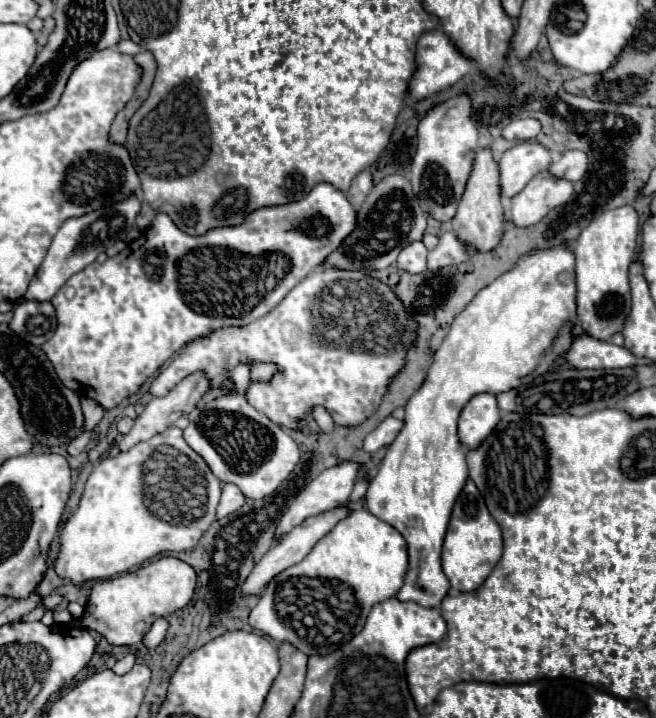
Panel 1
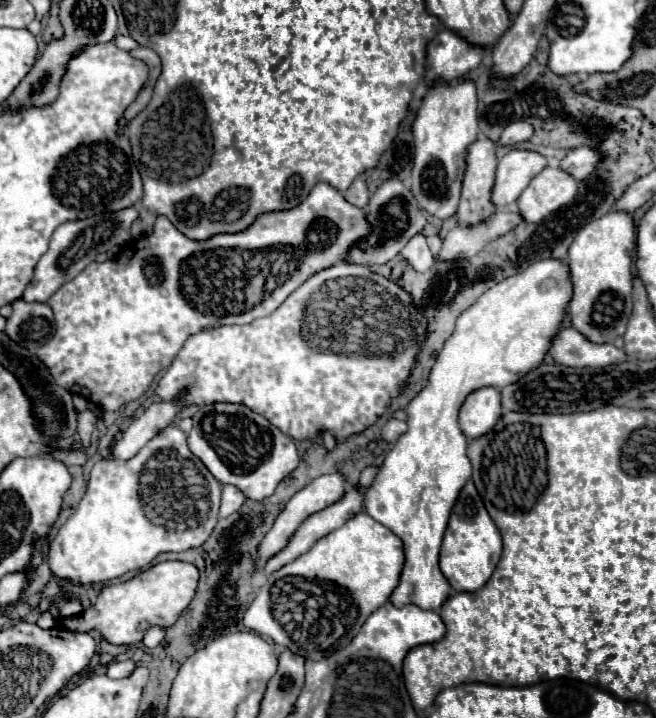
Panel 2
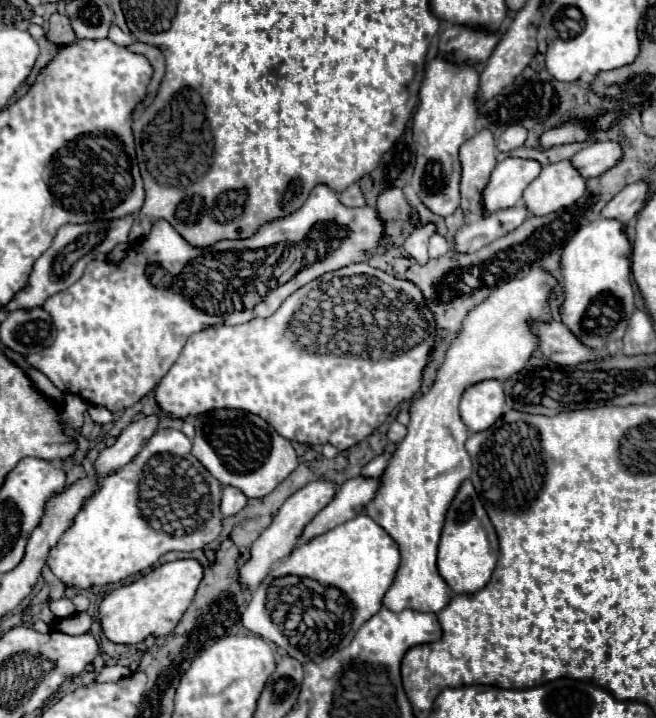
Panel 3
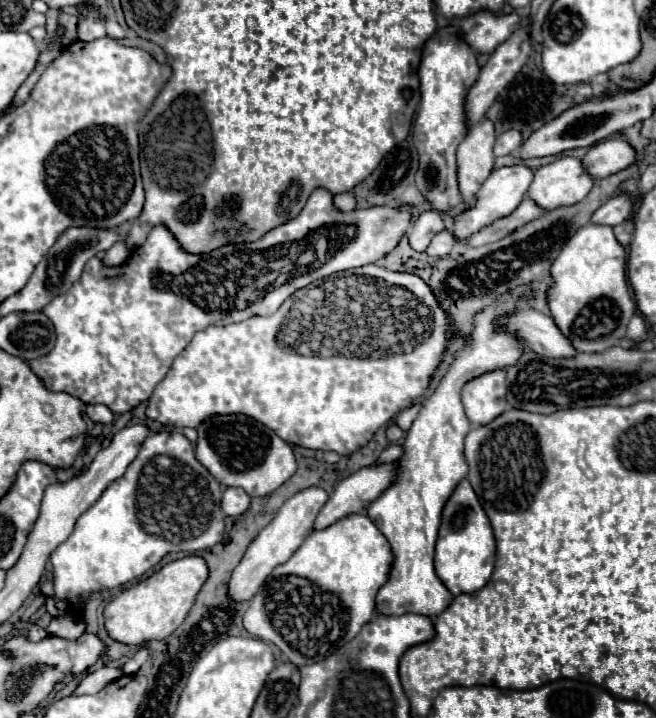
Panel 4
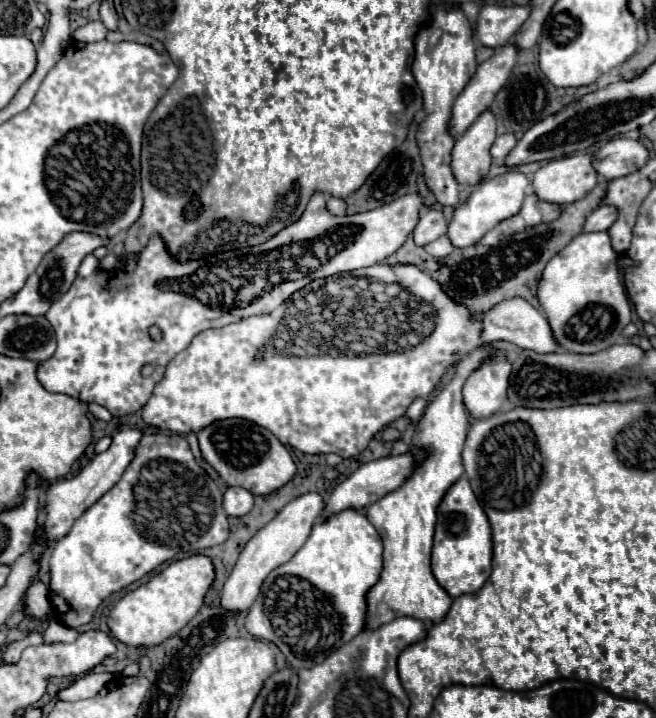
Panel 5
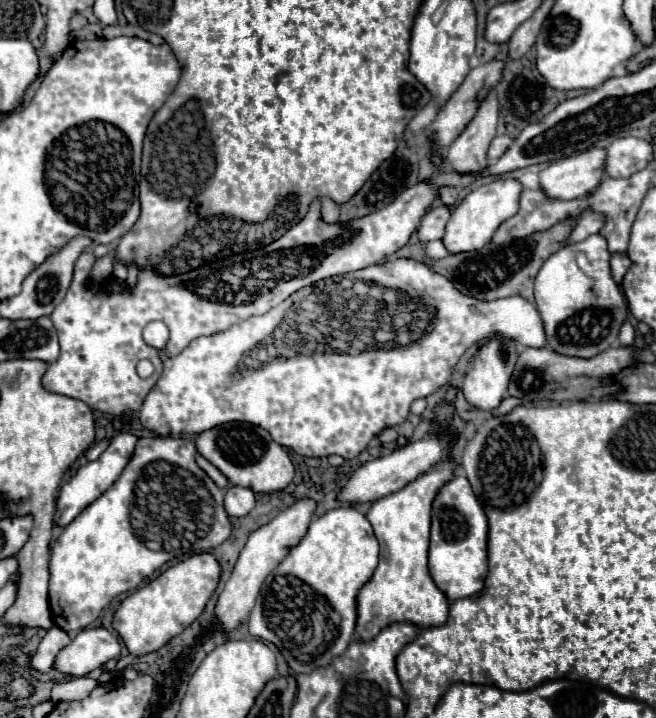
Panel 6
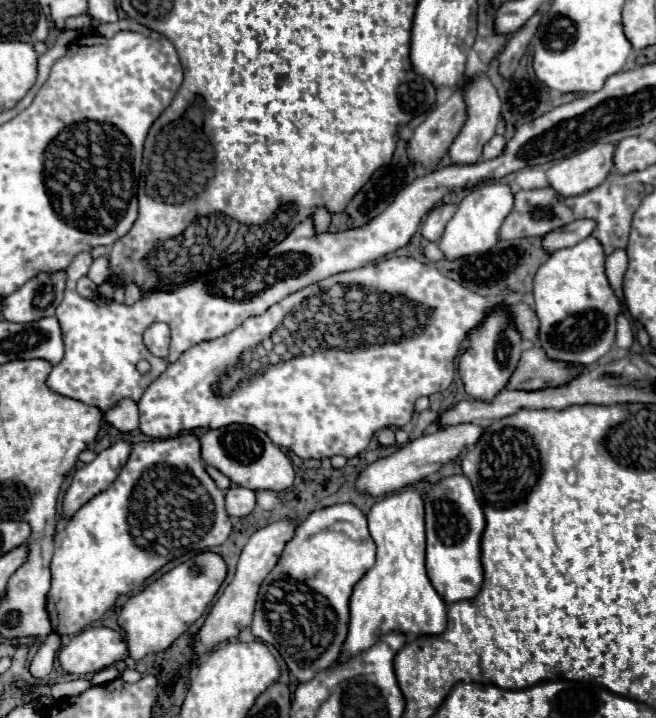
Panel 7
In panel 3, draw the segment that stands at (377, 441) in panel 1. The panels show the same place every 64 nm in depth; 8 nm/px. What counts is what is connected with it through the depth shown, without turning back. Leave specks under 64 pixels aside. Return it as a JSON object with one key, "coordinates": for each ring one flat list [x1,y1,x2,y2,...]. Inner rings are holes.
{"coordinates":[[394,420,390,426,388,426,388,440,390,442,400,442,404,436,406,436,406,426,402,426,398,420]]}

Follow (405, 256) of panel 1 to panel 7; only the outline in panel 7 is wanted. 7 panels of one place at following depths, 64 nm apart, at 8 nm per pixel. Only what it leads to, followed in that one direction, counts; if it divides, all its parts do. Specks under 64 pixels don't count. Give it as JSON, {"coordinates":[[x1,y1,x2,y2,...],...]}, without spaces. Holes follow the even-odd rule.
{"coordinates":[[438,204,436,208,432,208,422,224,422,236,432,242,440,240,440,236,444,234,444,226,454,216,454,212,456,212,454,204]]}

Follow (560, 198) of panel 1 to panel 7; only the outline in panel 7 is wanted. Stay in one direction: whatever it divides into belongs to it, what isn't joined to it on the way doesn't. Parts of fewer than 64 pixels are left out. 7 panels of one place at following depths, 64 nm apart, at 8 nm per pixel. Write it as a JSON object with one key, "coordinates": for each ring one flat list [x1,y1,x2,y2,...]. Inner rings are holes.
{"coordinates":[[594,144,546,170,548,186,564,196,578,196,600,186,612,170,612,144]]}

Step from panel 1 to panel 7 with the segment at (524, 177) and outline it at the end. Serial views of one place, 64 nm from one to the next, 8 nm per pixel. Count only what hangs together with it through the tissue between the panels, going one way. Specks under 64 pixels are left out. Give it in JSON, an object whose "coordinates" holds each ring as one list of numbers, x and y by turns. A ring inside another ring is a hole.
{"coordinates":[[492,182,484,184,476,190,472,190,460,204,452,220,446,224,444,236,440,238,438,246,446,254,448,260,454,260,456,256,470,256,476,252,488,252,498,242,498,230,504,222,504,218,514,208,514,192,508,184]]}

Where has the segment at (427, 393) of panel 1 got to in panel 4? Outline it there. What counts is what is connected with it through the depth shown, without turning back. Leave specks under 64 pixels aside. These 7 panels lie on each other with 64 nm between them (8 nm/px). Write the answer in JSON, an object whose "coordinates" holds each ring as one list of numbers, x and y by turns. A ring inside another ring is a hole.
{"coordinates":[[530,284,514,286,508,292,496,296,490,306,474,314,468,342,454,354,448,372,442,376,438,388,422,402,422,408,406,434,402,456,396,462,396,480,366,510,370,520,390,540,394,552,390,580,380,588,376,596,376,612,380,614,398,616,404,612,414,612,436,618,454,598,434,572,434,546,438,538,442,508,460,480,468,476,464,438,470,432,470,426,460,402,460,390,466,382,486,372,506,370,520,360,526,348,524,340,504,330,500,324,496,324,496,320,520,310,520,302,530,298]]}

